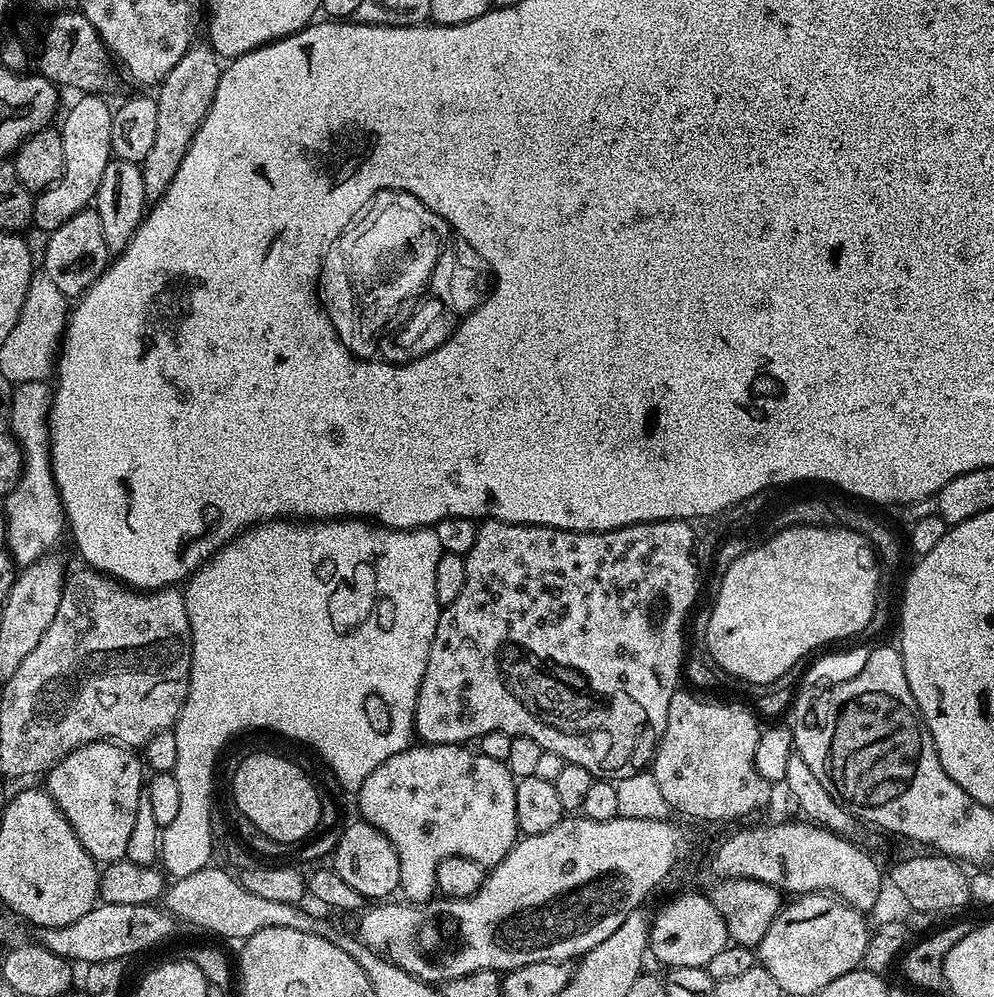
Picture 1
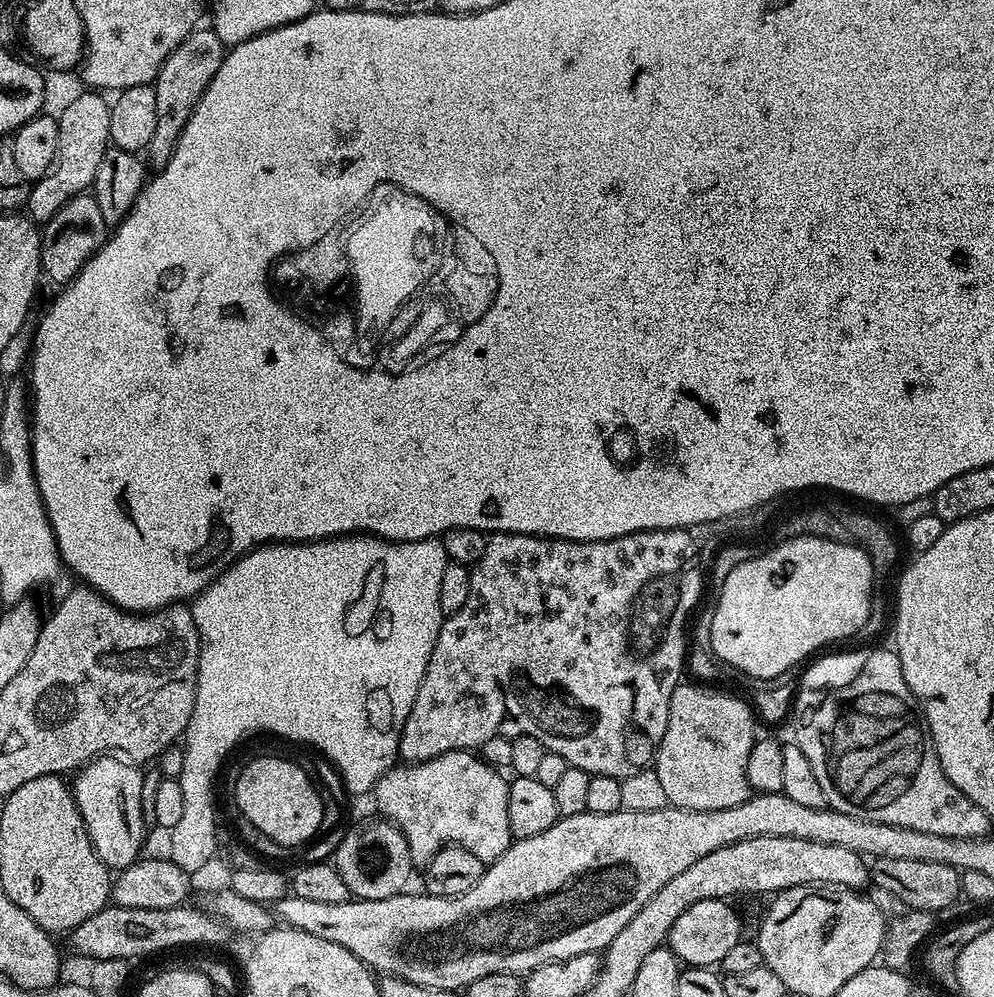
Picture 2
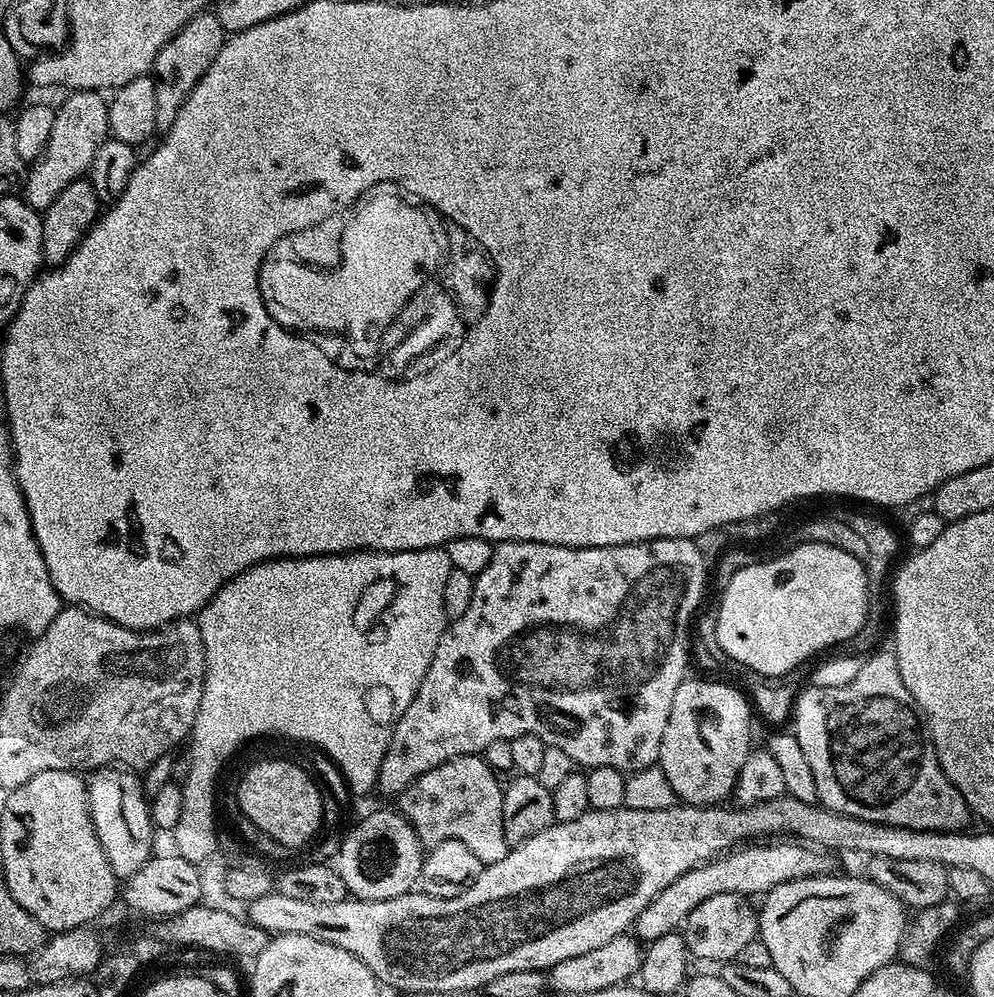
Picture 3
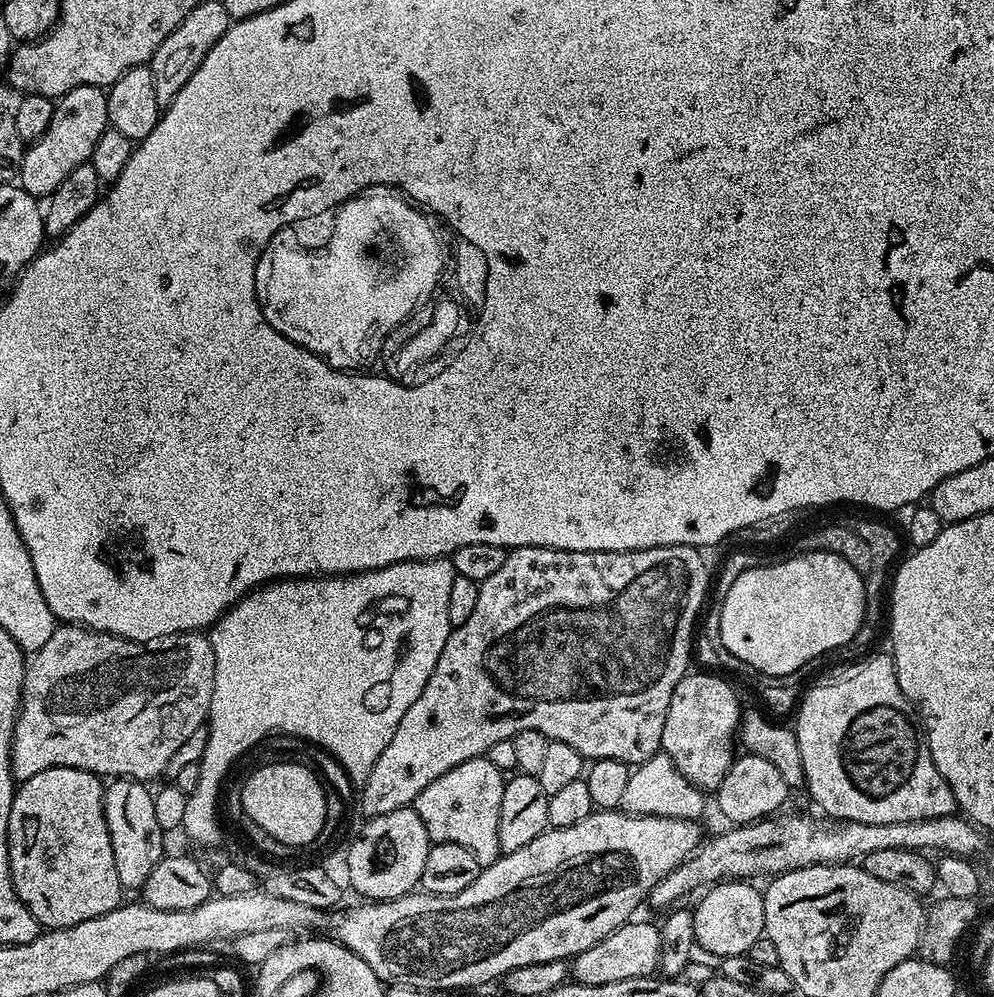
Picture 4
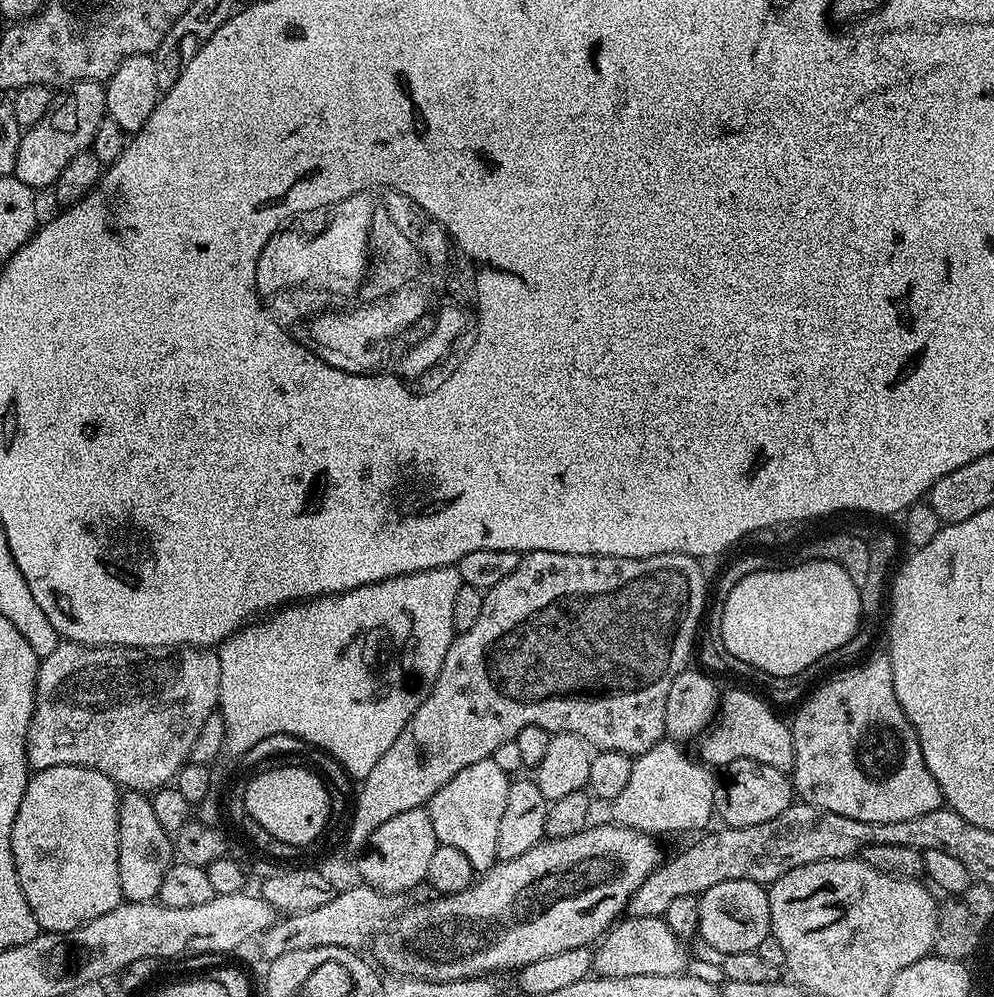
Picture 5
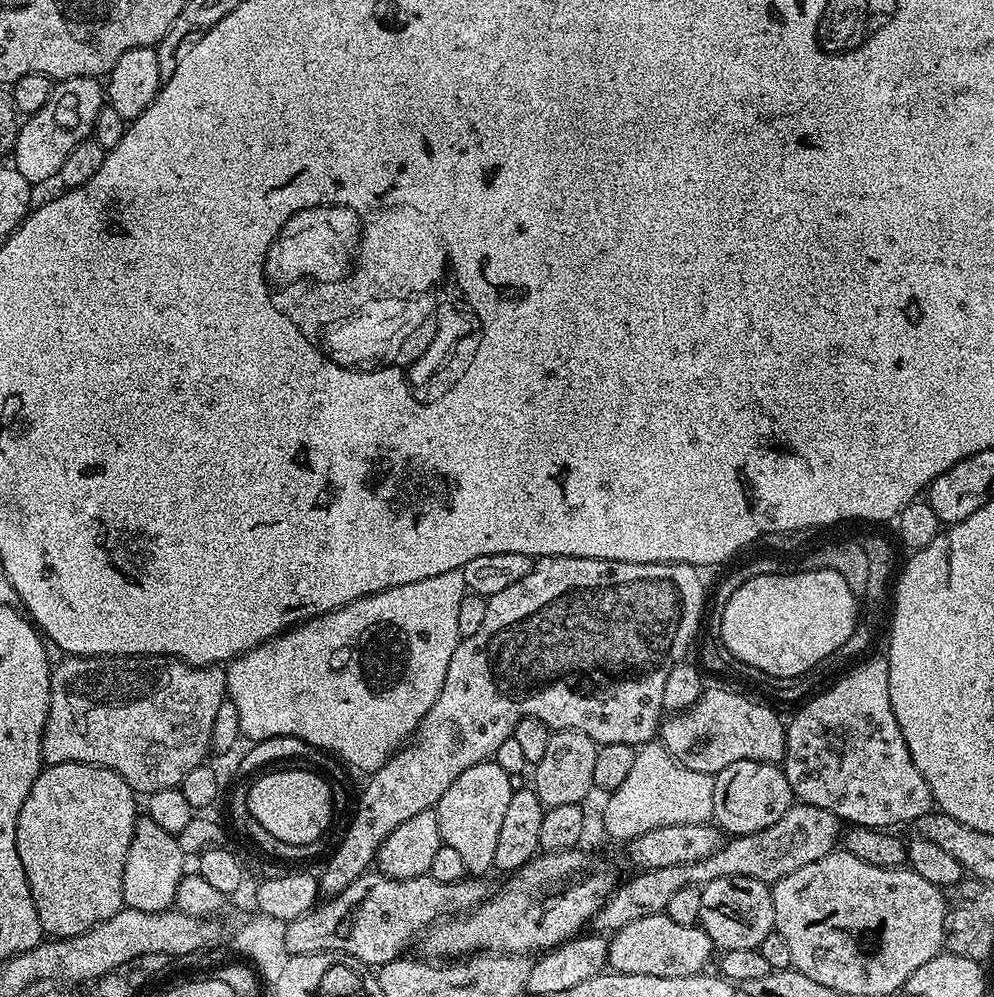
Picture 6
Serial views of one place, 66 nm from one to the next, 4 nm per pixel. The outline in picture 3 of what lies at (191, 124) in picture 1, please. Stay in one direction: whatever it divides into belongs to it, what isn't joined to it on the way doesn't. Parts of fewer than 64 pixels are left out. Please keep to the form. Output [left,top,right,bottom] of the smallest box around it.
[154,10,225,130]

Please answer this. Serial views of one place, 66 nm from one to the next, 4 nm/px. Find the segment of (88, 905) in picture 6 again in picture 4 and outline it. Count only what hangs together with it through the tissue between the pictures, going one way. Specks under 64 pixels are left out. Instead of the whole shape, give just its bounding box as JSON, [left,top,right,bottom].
[8,768,122,929]

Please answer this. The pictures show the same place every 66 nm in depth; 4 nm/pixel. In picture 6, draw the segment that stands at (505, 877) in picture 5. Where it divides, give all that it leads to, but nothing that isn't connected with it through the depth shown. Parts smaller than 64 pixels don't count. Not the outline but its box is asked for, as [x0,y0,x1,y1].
[422,851,618,958]

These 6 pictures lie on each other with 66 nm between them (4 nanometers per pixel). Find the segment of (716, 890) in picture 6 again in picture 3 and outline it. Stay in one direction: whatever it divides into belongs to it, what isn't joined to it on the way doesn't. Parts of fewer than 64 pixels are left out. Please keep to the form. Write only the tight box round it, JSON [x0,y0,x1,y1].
[682,894,758,962]

